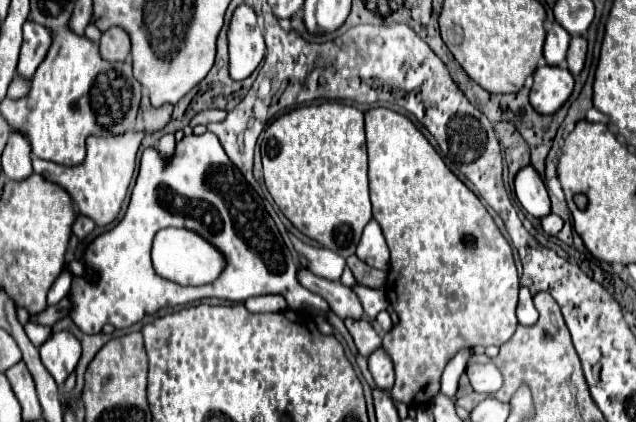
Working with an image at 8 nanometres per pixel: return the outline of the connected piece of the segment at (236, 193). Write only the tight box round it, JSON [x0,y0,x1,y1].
[71,132,329,334]

